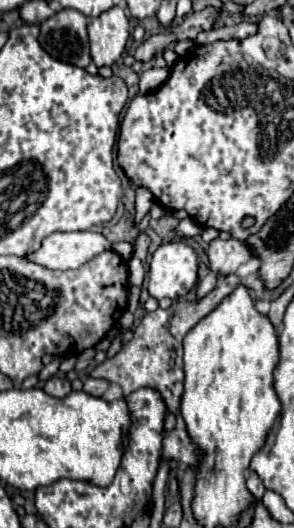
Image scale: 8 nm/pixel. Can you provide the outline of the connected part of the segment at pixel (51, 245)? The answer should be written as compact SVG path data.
M55 232L43 240L43 248L29 258L45 268L71 270L93 260L97 254L111 250L111 242L97 232Z

